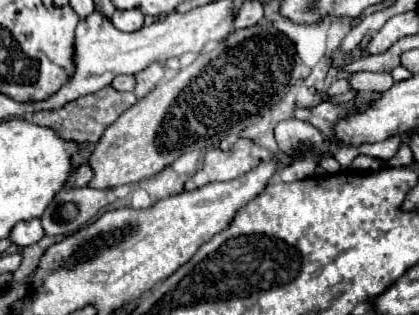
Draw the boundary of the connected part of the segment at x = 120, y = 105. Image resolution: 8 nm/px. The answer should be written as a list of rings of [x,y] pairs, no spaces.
[[[106,86],[106,88],[102,88],[102,90],[94,92],[94,94],[80,96],[78,100],[72,100],[70,104],[58,108],[58,110],[34,112],[34,114],[32,114],[32,122],[38,124],[38,126],[50,126],[50,128],[54,128],[62,138],[68,138],[68,140],[76,140],[76,142],[86,144],[86,146],[78,152],[78,156],[74,158],[74,166],[78,166],[80,162],[84,162],[84,160],[92,154],[92,150],[94,150],[96,142],[102,138],[104,130],[106,130],[122,112],[126,112],[126,110],[128,110],[130,106],[134,106],[136,102],[138,102],[138,100],[136,100],[134,92],[118,92],[118,90],[114,90],[112,86]]]

